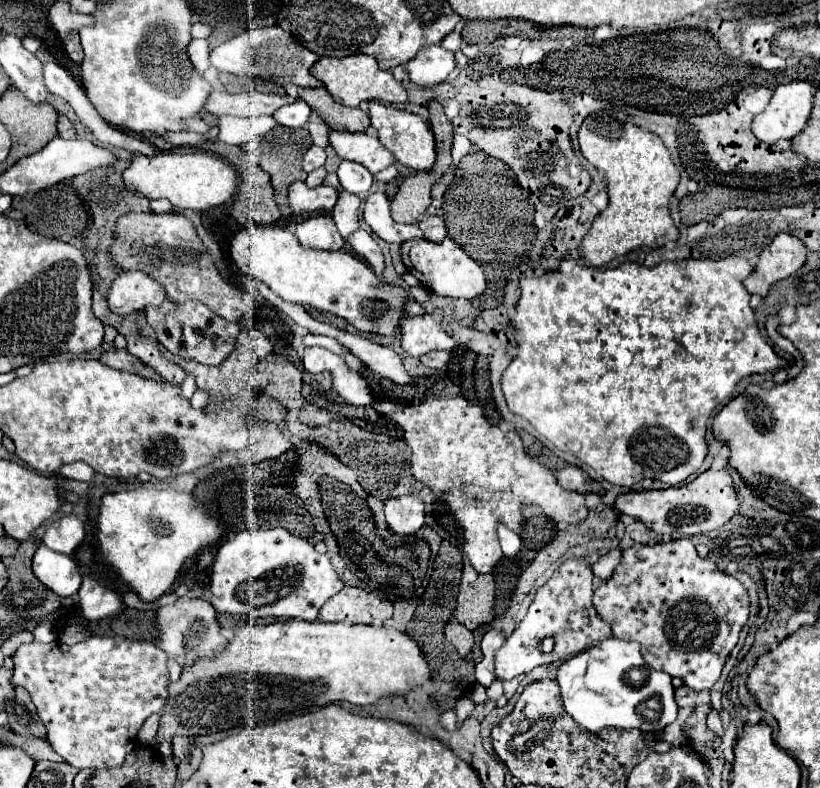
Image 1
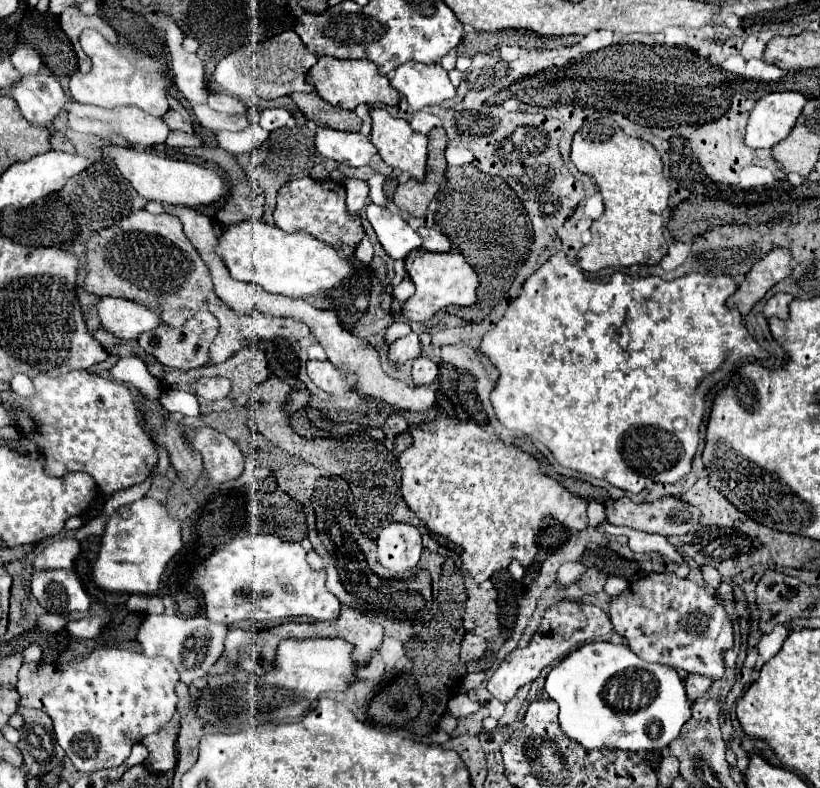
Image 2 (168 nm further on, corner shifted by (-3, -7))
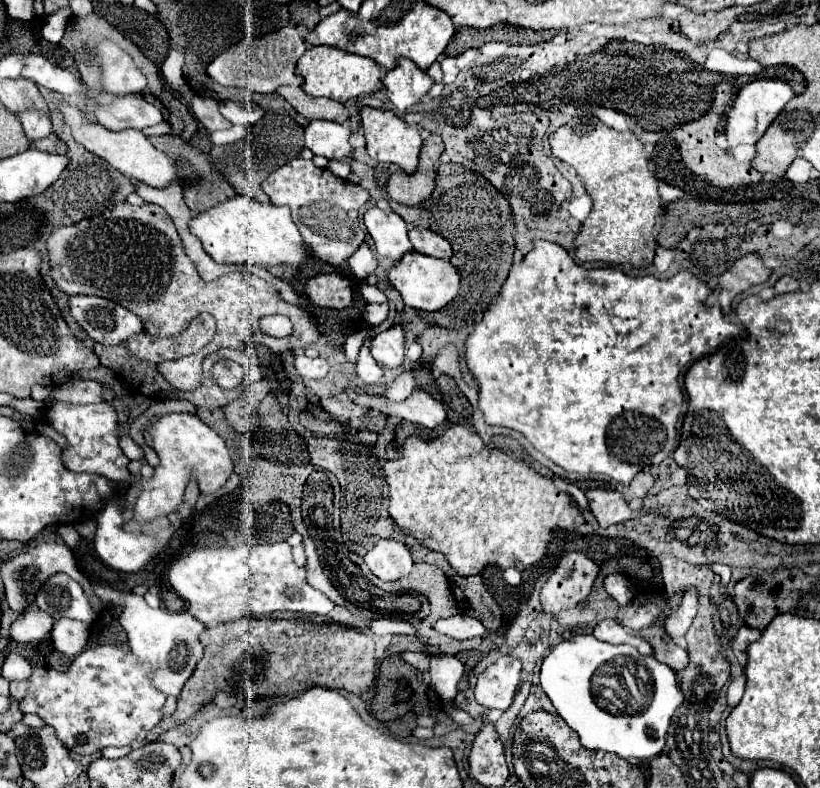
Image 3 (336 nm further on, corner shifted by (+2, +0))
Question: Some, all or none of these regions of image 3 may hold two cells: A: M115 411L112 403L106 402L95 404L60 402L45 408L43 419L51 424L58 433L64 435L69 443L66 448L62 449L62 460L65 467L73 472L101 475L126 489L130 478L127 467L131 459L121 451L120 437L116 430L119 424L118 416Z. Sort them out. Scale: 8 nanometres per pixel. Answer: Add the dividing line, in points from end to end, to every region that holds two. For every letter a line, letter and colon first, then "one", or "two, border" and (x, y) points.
A: one

